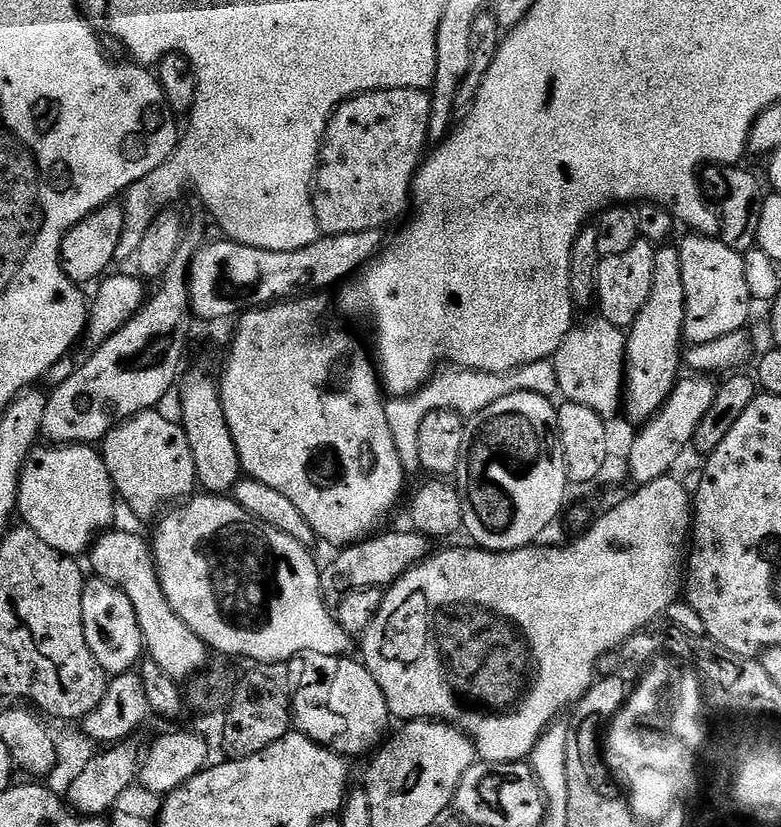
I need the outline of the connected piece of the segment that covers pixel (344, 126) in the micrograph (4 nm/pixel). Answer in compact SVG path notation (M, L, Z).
M395 88L351 96L336 108L320 145L320 166L312 189L312 205L321 233L326 236L387 229L391 220L405 215L410 204L412 179L429 147L431 95L423 88Z

